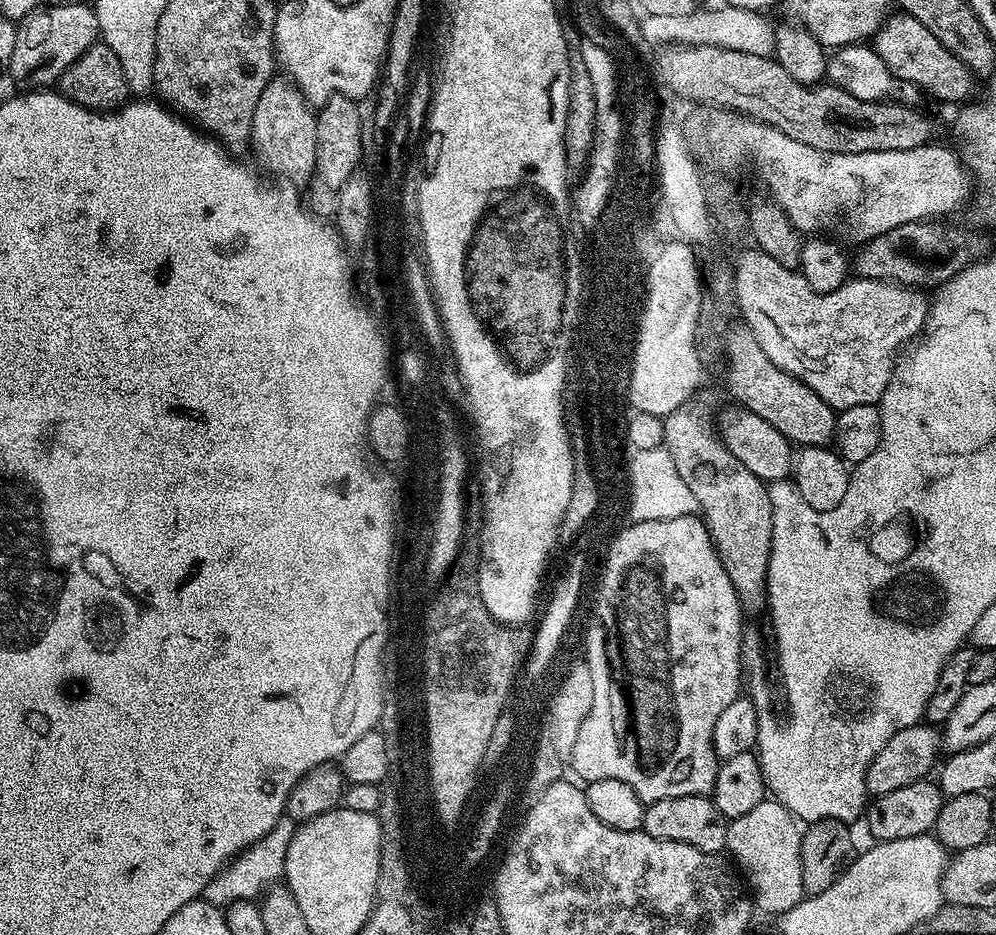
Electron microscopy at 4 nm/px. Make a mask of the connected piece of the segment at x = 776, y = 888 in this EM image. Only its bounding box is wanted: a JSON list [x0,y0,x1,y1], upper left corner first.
[727,798,805,914]

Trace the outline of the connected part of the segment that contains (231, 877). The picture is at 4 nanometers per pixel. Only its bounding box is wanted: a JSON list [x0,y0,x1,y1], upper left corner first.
[201,814,297,908]

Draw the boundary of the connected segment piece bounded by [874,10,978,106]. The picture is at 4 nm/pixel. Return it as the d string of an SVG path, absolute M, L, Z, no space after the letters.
M896 10L887 17L874 35L874 49L889 68L890 74L905 85L917 84L926 95L955 106L973 99L972 91L978 84L977 77L950 50L946 50L946 46L942 46L942 42L938 42L938 38L934 38L934 34L930 34L922 22L918 22L918 18L908 12Z

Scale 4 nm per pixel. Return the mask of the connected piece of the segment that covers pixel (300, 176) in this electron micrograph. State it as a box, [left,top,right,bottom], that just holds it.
[250,79,318,180]

